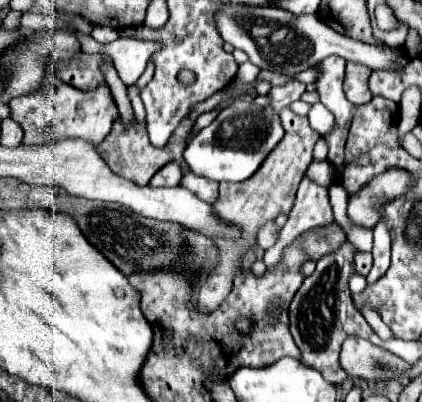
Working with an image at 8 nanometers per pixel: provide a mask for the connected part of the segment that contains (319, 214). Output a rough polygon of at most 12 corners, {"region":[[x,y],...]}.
{"region":[[305,176],[281,240],[264,253],[267,269],[311,228],[333,222],[327,188]]}

